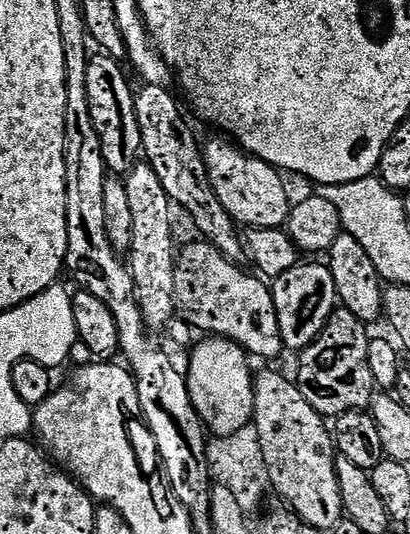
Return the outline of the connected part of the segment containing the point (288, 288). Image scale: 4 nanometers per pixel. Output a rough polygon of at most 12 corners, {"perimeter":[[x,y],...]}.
{"perimeter":[[301,262],[271,283],[287,351],[314,342],[337,309],[333,273]]}

